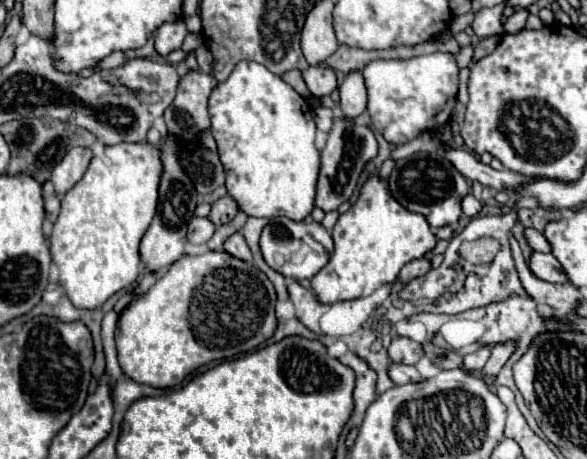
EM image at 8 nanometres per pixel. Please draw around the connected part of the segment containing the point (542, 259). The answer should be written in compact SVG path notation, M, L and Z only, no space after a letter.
M534 251L532 257L530 257L530 269L542 281L548 281L548 283L568 283L568 277L566 277L560 261L552 253L536 253Z

